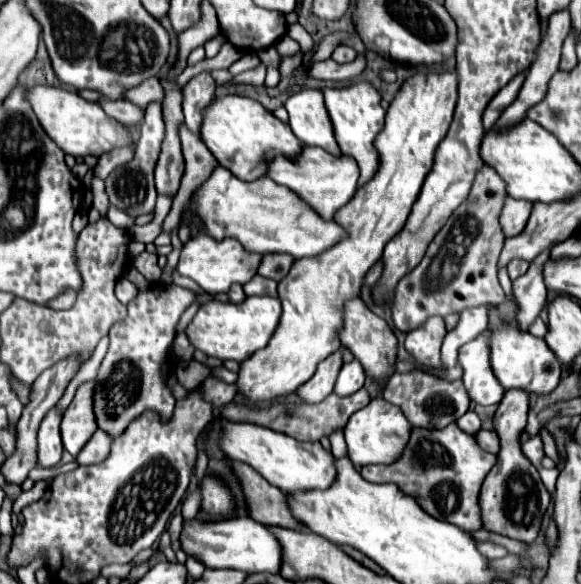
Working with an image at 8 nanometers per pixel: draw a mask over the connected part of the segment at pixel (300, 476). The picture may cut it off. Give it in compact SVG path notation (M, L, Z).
M224 417L220 419L220 449L226 457L234 461L248 463L254 467L268 483L276 485L284 493L290 491L308 491L308 489L328 489L336 477L334 457L320 443L304 443L296 441L290 435L254 425L254 423L232 423Z

